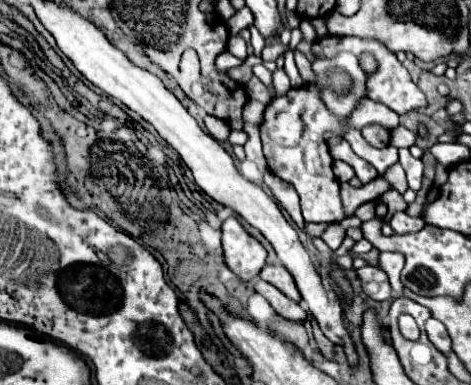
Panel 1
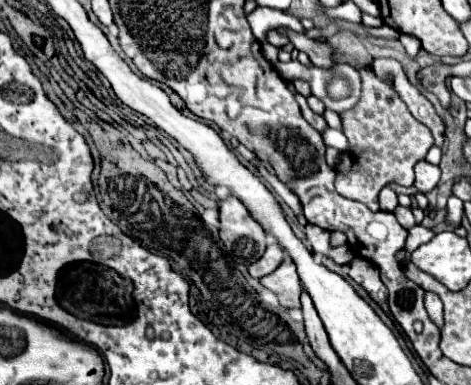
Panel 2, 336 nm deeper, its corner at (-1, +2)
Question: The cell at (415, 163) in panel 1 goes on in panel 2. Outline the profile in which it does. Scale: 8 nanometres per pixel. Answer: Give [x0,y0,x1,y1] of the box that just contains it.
[414,161,440,193]

